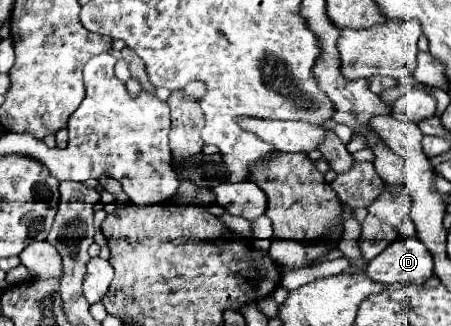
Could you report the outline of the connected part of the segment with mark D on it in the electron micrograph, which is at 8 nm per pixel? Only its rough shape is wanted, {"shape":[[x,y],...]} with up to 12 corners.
{"shape":[[397,239],[369,261],[377,283],[423,285],[433,257],[419,239]]}

